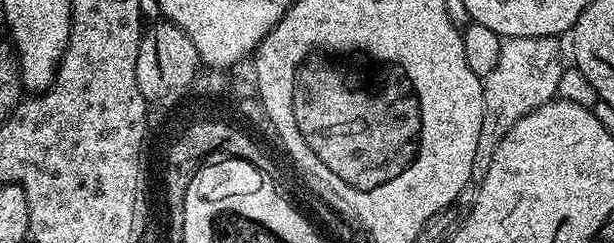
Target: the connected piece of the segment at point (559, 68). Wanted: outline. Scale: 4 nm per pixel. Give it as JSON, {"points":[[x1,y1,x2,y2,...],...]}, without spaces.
{"points":[[507,37,503,40,496,67,482,82,484,119,480,123,476,159,472,163,475,182,482,182,484,175,488,175,488,167,500,139,504,139,504,135,508,135,508,131,512,131,512,127,524,119,524,115,558,97,560,75,564,68,562,49,558,44,560,41,557,37]]}

